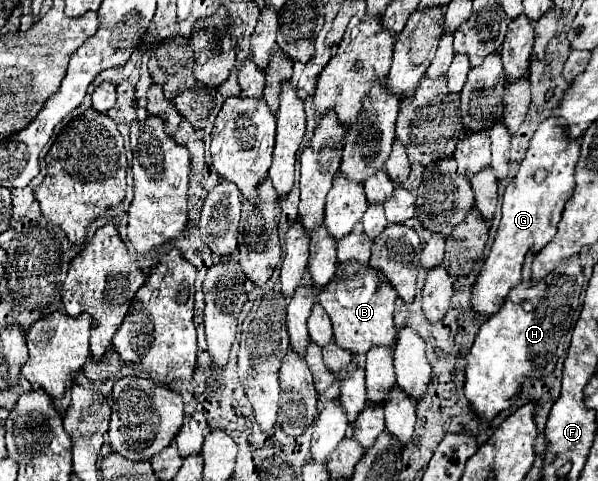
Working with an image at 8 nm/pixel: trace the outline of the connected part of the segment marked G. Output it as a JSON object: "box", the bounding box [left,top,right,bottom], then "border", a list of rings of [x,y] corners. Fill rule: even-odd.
{"box":[471,118,579,322],"border":[[[547,118],[539,124],[529,142],[527,156],[521,162],[517,176],[507,184],[503,194],[503,216],[495,242],[485,258],[481,274],[471,288],[471,314],[473,320],[485,322],[493,316],[509,290],[521,282],[521,266],[527,252],[539,252],[555,234],[565,202],[573,194],[575,164],[579,160],[579,142],[567,138],[561,118]]]}

